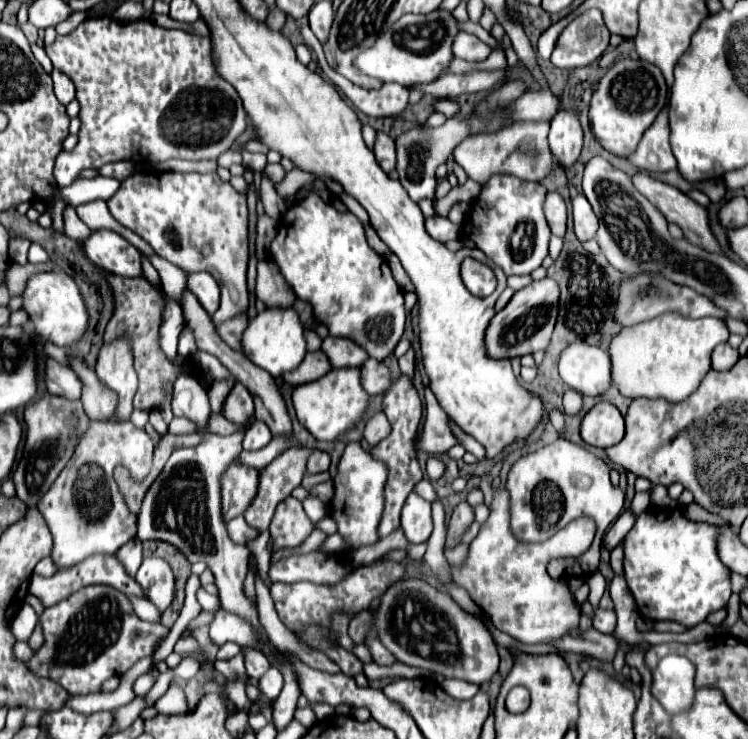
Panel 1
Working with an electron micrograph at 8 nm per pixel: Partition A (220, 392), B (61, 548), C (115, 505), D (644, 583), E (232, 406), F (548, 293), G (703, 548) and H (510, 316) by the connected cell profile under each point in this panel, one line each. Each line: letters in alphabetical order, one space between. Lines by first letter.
A
B C
D G
E
F H

